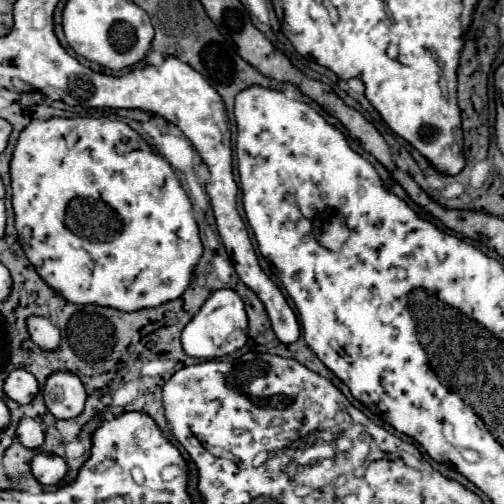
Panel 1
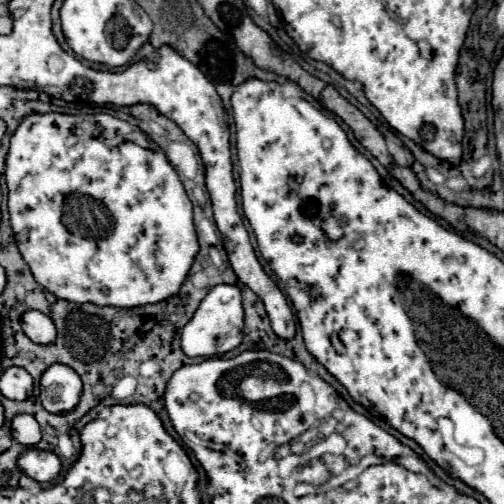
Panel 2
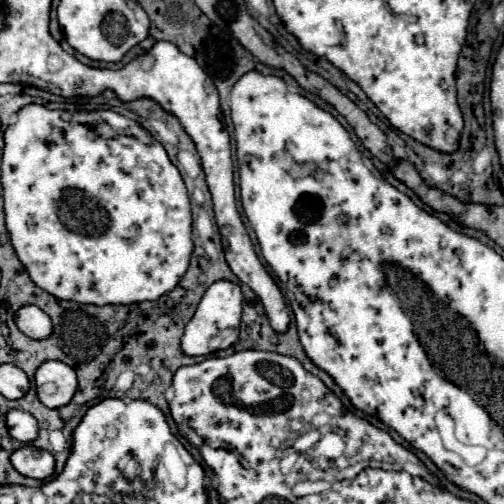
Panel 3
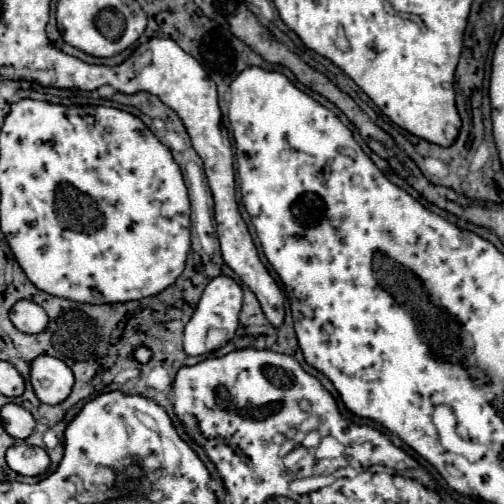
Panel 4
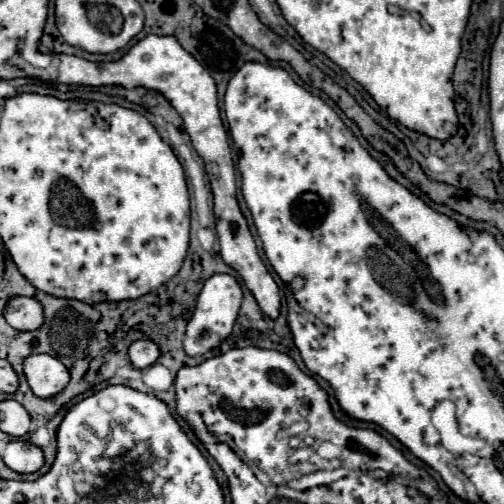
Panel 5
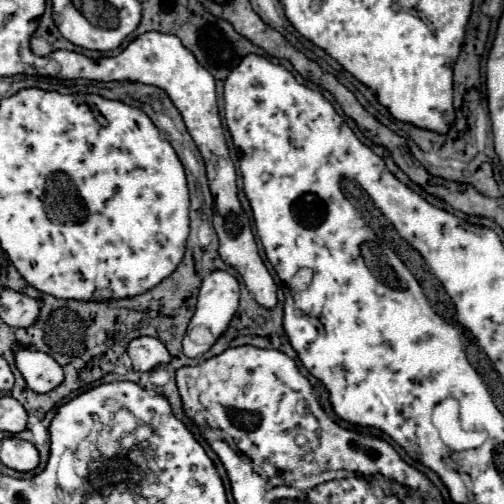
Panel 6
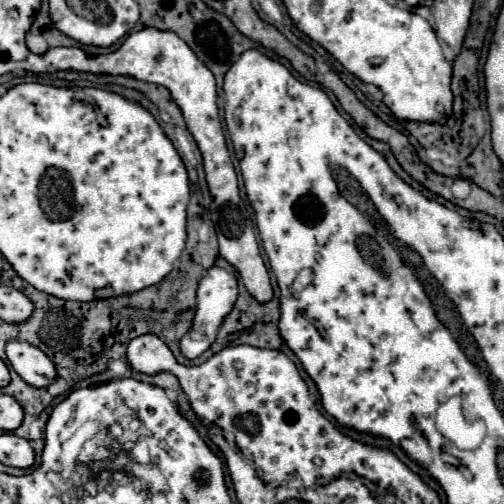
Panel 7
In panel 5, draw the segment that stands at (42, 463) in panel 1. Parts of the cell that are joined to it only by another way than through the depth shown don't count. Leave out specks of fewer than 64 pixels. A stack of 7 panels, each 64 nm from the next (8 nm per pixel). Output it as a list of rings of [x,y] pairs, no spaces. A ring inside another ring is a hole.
[[[12,440],[4,450],[4,462],[18,474],[32,474],[44,466],[44,454],[26,440]]]

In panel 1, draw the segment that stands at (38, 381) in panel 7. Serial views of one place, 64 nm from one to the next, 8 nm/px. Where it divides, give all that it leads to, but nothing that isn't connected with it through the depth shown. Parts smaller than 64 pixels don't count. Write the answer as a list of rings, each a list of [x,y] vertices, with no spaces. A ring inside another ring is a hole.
[[[54,372],[44,386],[44,402],[58,420],[70,420],[82,414],[88,394],[78,376]]]

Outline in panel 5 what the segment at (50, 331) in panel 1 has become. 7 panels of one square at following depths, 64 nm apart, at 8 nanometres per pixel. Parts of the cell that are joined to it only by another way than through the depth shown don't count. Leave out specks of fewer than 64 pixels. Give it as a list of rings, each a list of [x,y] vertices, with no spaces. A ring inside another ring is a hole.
[[[26,296],[12,298],[4,310],[4,316],[8,324],[20,332],[38,330],[44,324],[44,310],[40,308],[40,302]]]

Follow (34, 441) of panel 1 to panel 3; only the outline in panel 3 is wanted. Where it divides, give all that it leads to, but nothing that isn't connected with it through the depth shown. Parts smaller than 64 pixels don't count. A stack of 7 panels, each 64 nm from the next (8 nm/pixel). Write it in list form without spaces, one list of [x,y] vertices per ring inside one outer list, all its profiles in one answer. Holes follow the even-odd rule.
[[[12,410],[12,412],[8,412],[6,424],[8,424],[10,436],[18,442],[32,442],[38,438],[38,424],[30,412]]]

